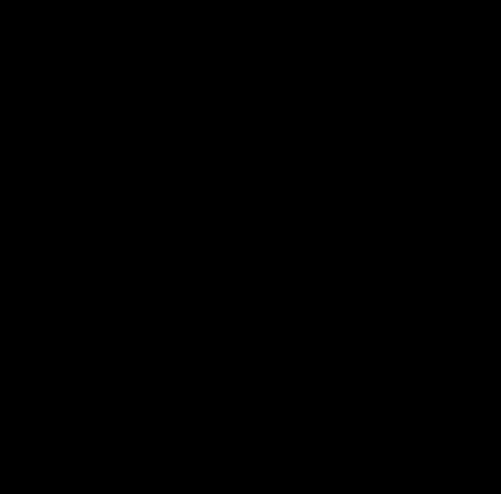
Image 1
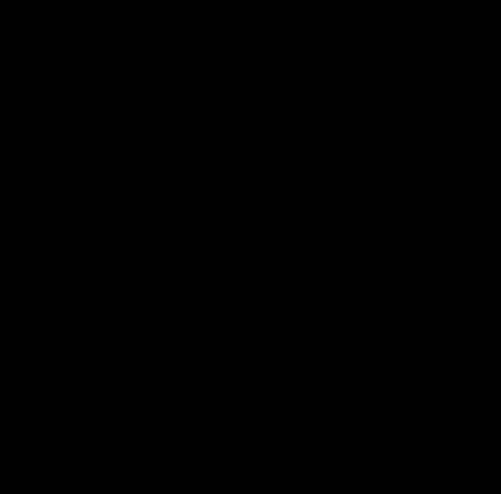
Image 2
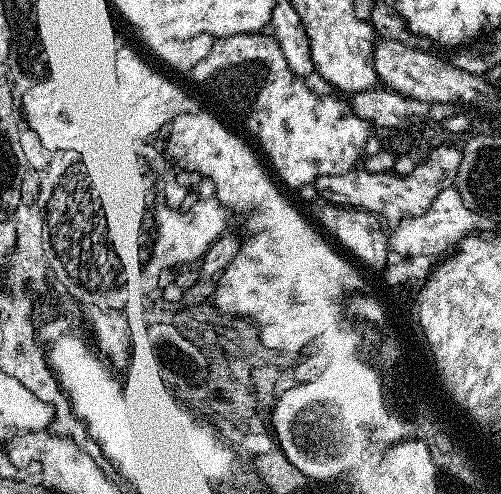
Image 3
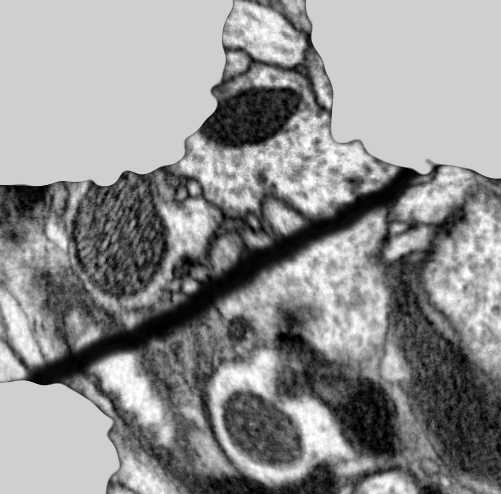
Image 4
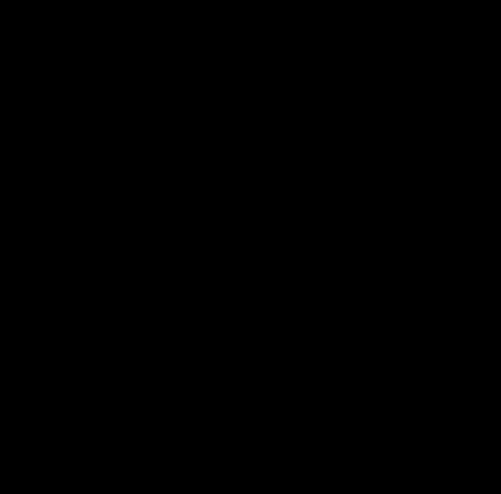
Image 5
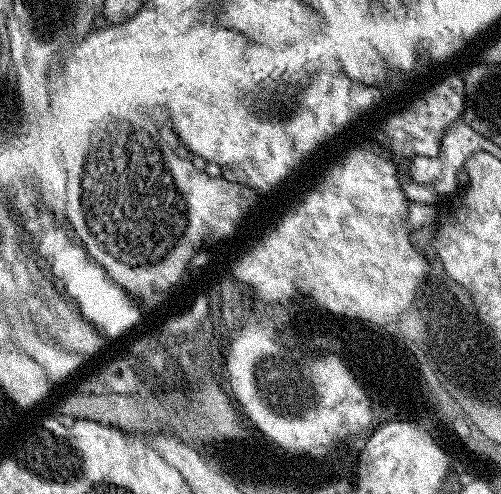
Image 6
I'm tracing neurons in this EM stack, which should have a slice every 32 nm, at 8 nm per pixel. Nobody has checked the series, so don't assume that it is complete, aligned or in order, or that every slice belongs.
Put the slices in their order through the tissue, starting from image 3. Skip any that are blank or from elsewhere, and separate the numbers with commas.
3, 4, 6

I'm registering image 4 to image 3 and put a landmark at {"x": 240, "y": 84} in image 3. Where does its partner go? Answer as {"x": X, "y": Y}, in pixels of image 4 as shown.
{"x": 272, "y": 104}

